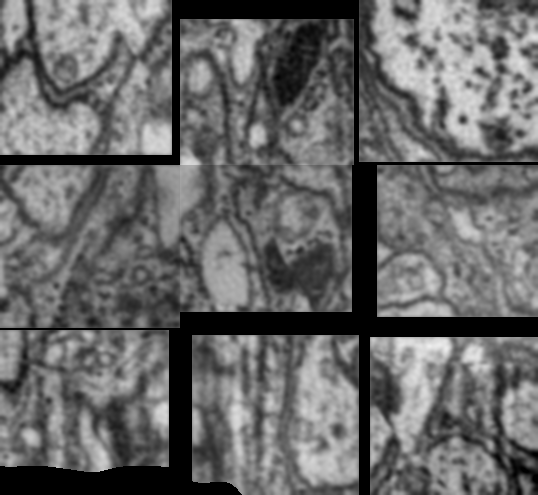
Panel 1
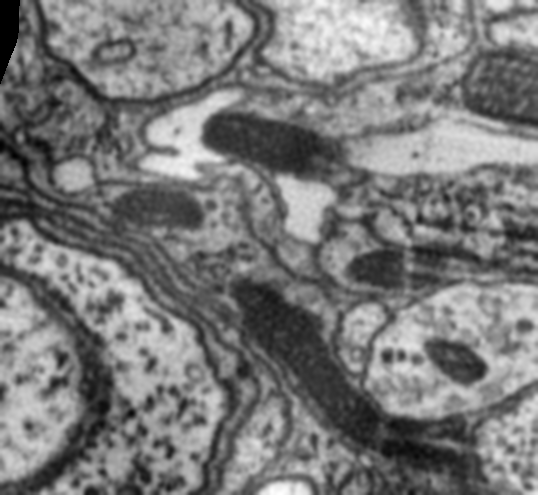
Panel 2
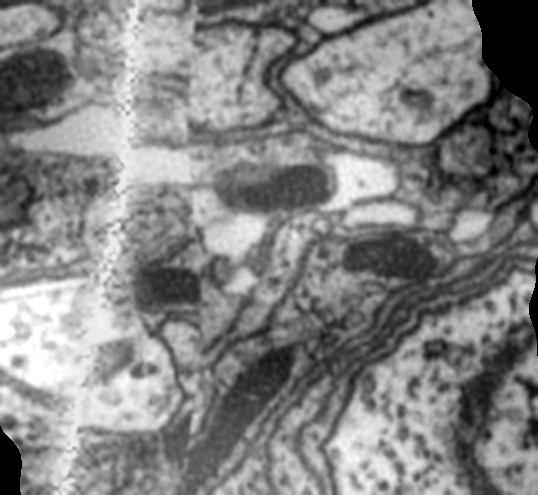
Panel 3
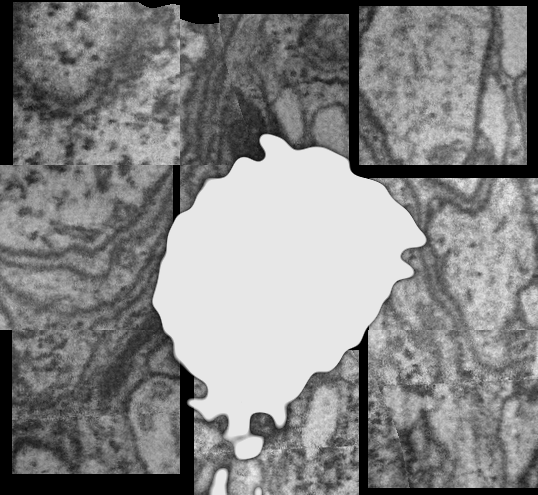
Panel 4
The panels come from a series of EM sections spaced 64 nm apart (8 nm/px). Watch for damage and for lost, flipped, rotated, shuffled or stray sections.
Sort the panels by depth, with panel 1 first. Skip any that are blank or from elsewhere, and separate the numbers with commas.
1, 4, 3, 2

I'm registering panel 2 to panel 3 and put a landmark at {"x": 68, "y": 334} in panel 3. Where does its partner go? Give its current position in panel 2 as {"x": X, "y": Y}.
{"x": 480, "y": 340}

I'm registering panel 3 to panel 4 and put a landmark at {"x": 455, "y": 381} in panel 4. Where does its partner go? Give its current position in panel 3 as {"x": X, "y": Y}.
{"x": 105, "y": 73}

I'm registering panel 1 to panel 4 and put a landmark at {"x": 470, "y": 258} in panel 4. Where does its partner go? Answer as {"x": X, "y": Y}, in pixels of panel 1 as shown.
{"x": 67, "y": 171}

